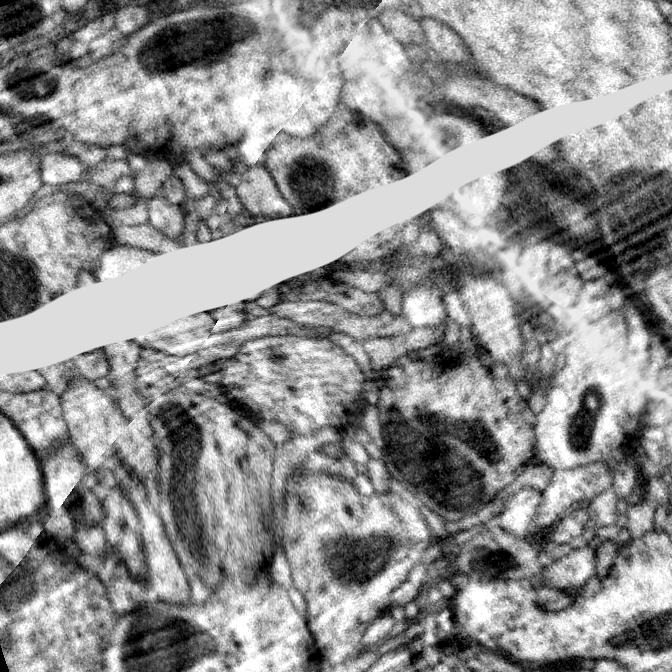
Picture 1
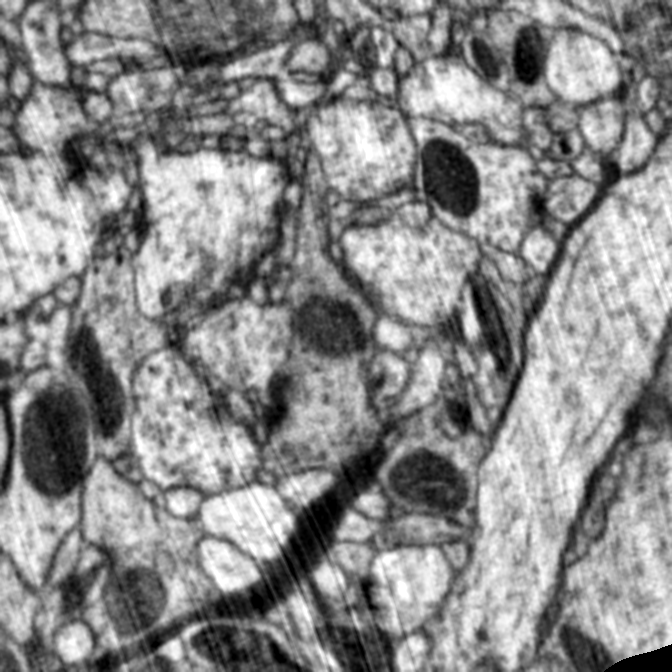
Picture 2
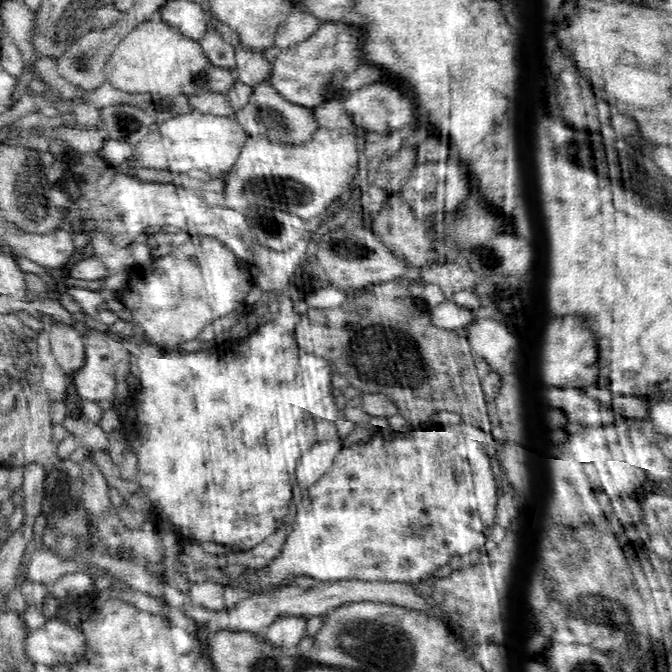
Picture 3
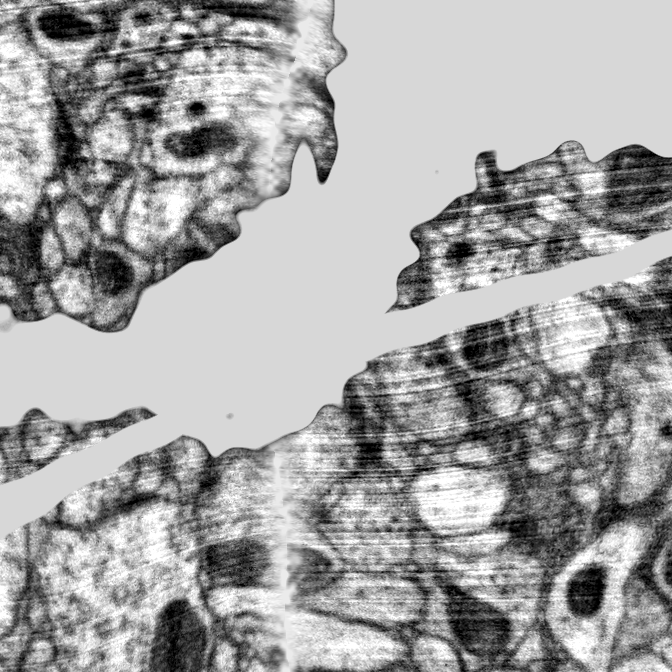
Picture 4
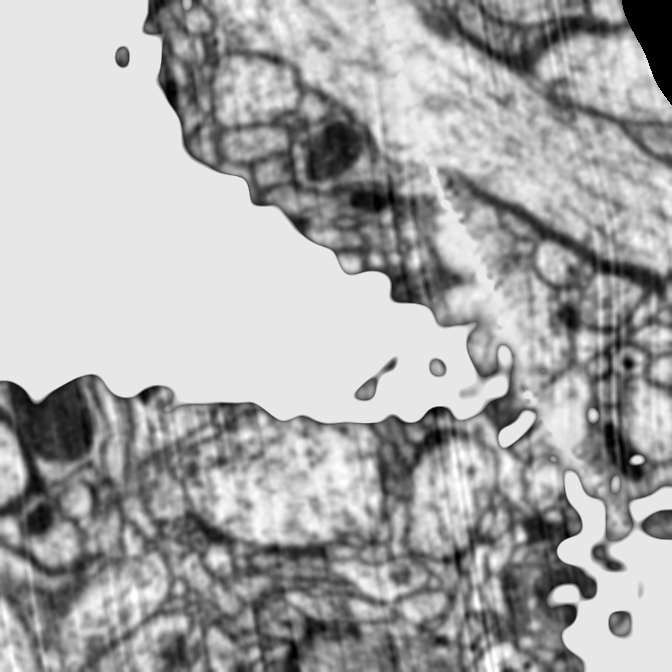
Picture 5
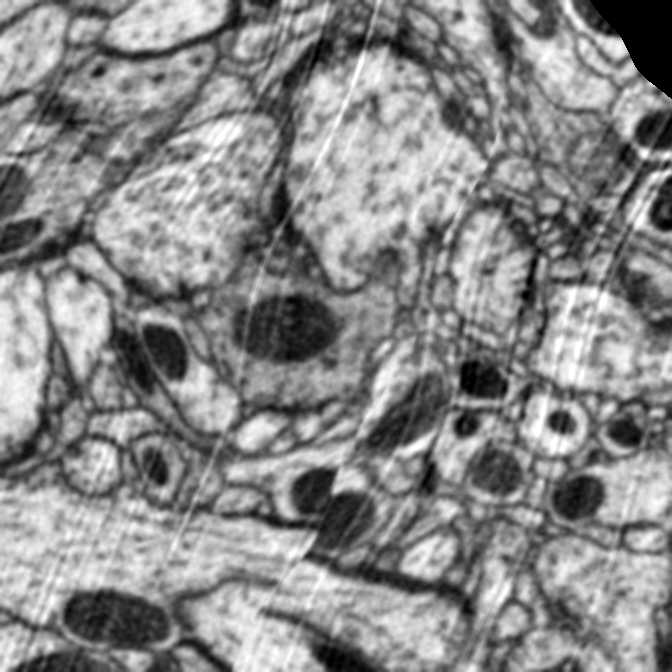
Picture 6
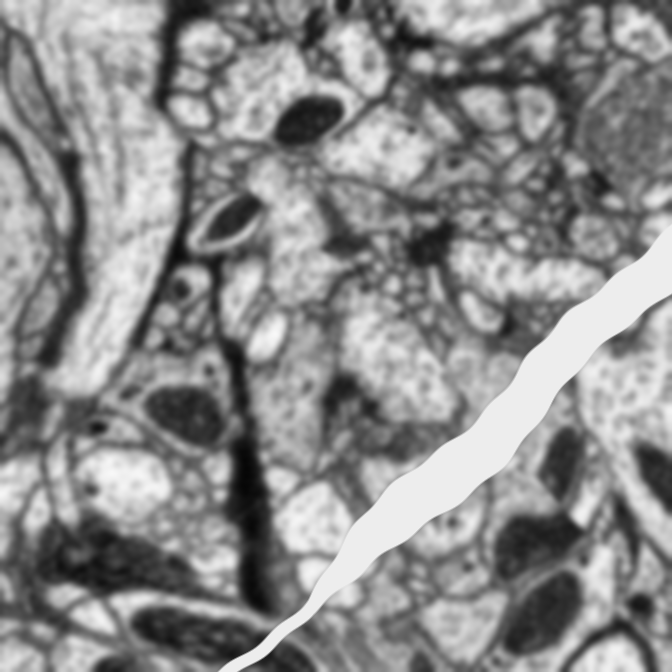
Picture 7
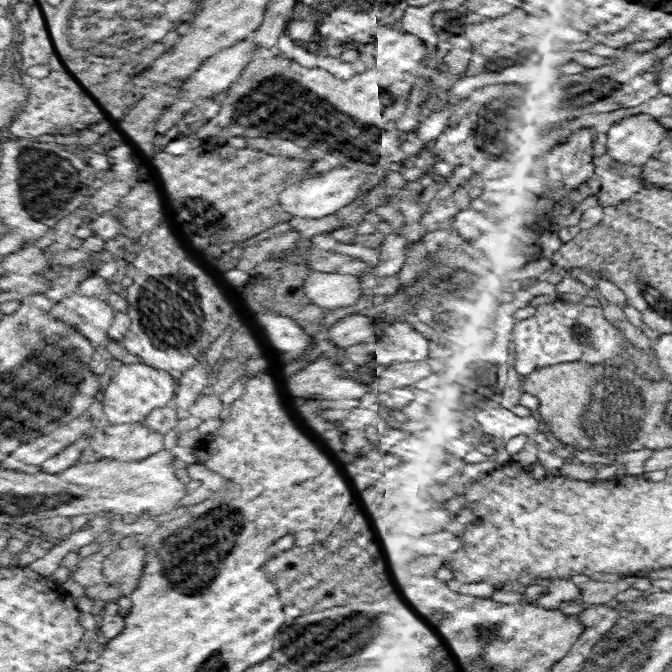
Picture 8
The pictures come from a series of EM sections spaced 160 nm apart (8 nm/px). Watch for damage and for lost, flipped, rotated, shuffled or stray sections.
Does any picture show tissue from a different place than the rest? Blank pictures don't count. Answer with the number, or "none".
8

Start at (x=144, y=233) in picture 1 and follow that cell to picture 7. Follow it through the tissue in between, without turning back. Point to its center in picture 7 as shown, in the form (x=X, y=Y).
(x=281, y=481)

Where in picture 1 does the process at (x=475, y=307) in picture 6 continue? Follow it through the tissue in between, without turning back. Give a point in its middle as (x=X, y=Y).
(x=516, y=518)

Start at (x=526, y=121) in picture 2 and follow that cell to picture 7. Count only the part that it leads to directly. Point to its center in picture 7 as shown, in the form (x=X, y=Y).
(x=289, y=10)

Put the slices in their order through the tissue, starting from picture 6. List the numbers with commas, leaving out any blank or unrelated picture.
6, 3, 5, 2, 7, 4, 1

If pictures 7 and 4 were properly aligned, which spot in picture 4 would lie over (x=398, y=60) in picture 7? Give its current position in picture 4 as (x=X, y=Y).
(x=86, y=161)

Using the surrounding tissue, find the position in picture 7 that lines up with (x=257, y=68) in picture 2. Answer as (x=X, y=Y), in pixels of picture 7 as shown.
(x=539, y=172)

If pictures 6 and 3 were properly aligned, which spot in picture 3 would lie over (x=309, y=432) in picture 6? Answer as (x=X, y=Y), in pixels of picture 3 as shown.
(x=438, y=288)

